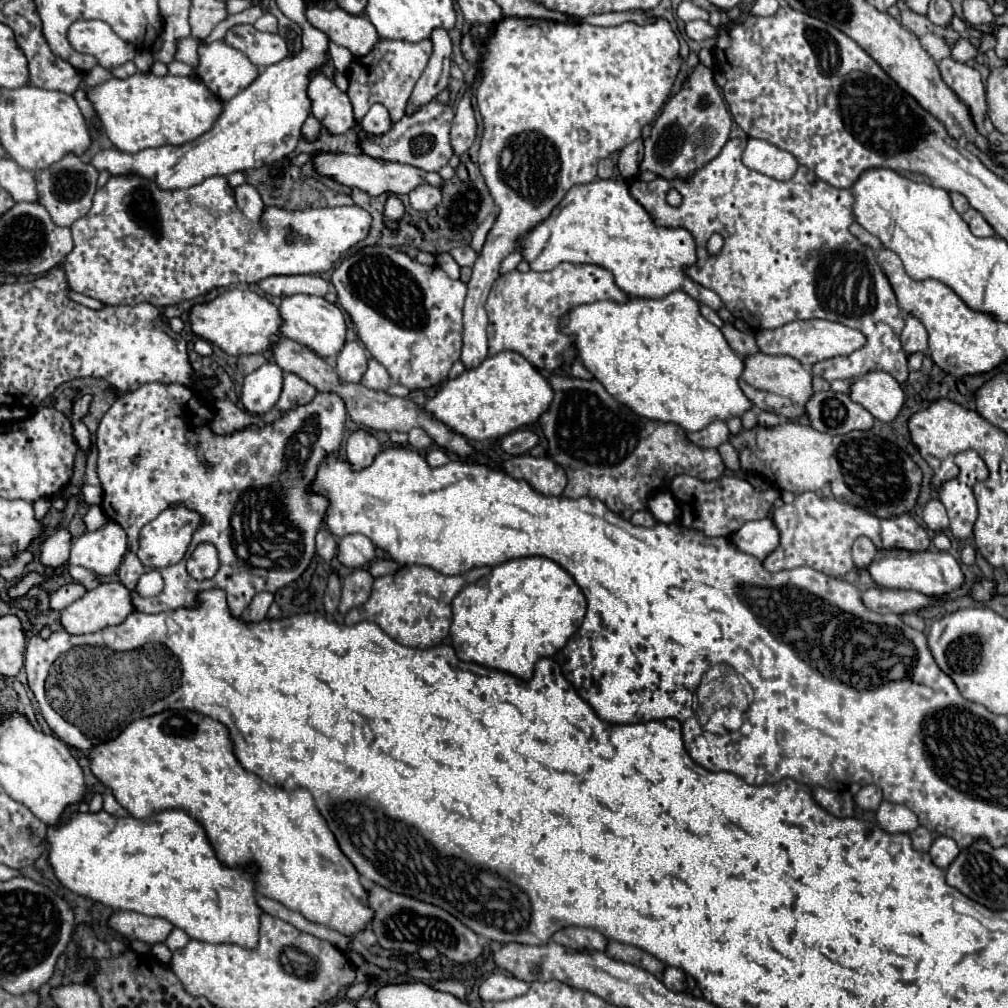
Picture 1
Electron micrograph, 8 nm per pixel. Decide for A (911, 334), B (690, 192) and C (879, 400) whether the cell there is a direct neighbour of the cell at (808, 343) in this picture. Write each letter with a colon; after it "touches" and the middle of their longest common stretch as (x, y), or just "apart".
A: apart
B: touches (830, 321)
C: apart

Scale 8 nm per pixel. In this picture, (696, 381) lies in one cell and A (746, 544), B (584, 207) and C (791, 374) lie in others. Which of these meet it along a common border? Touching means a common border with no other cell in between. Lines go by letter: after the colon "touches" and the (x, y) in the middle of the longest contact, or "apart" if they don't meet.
A: apart
B: touches (666, 295)
C: touches (740, 386)

